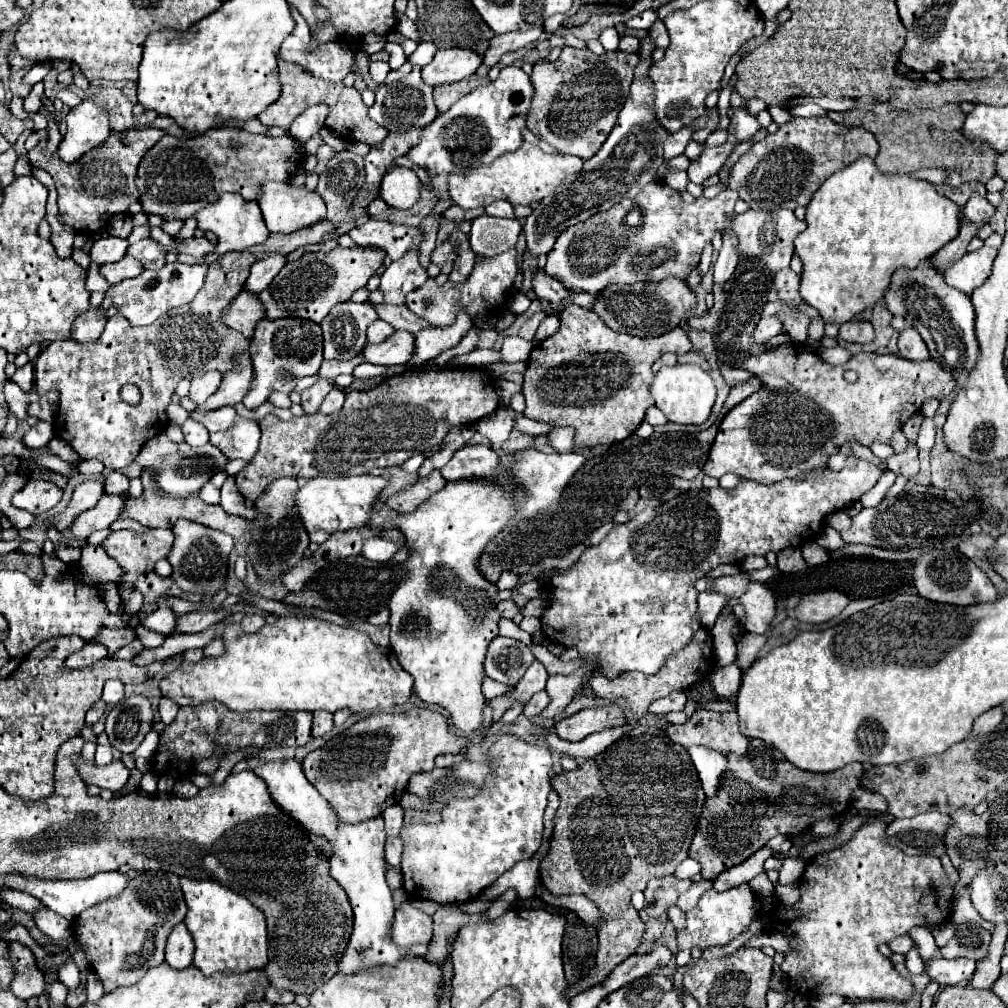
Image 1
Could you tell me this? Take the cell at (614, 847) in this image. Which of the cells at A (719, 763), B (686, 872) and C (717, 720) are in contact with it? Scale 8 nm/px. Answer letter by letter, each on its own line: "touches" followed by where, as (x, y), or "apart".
A: touches (696, 772)
B: touches (678, 864)
C: touches (671, 739)

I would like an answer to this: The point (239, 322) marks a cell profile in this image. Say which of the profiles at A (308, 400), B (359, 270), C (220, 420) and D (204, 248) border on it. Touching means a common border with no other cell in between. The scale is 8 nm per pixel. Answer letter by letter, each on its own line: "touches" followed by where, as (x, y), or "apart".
A: apart
B: touches (263, 305)
C: apart
D: apart

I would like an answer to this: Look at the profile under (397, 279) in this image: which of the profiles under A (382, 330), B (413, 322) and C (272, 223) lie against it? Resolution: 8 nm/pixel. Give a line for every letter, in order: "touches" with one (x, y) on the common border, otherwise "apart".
A: apart
B: touches (393, 303)
C: apart

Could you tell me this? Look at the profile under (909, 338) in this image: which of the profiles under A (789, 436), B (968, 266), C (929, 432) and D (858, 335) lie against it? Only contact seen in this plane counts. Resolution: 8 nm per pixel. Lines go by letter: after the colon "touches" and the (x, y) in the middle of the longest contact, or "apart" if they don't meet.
A: touches (912, 360)
B: apart
C: apart
D: apart

